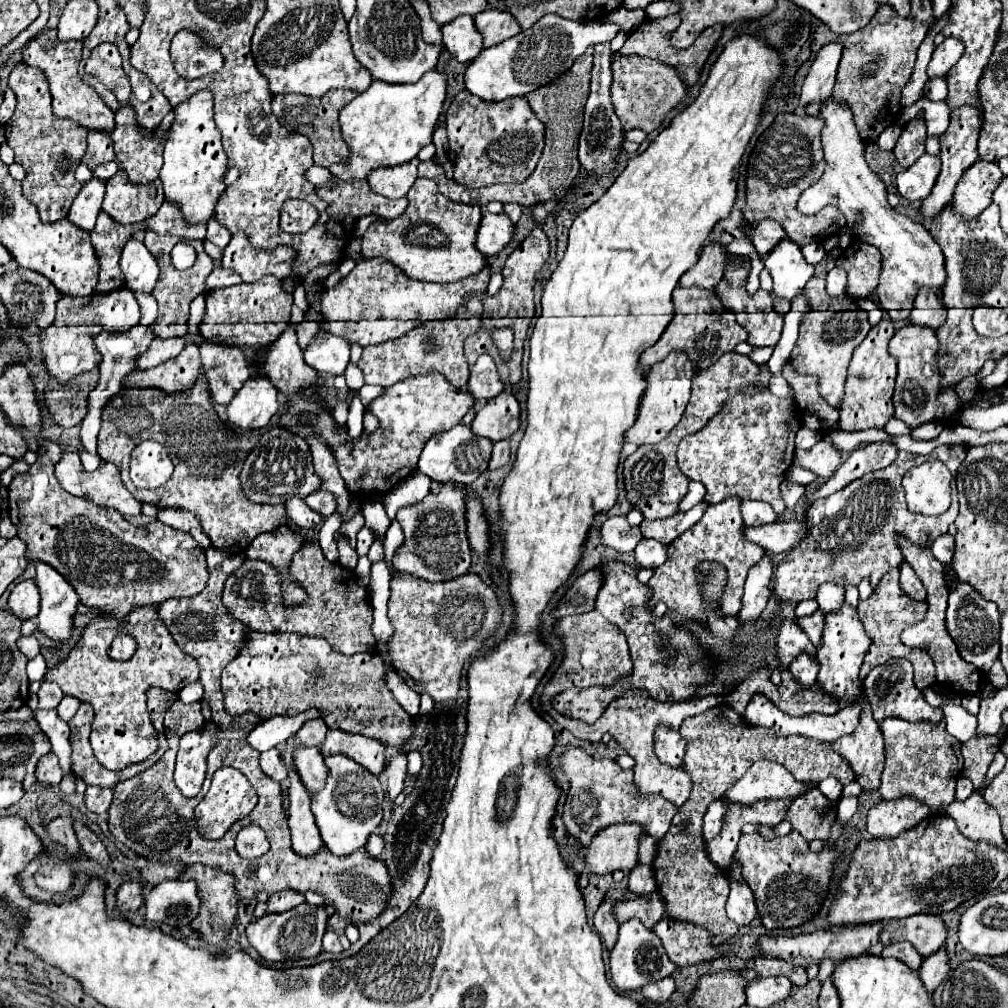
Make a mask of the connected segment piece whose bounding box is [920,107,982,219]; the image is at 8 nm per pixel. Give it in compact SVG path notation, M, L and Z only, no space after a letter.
M958 107L958 111L952 111L950 115L952 115L950 125L948 125L946 133L940 137L942 171L936 179L936 185L934 185L930 197L926 197L922 201L922 207L920 207L922 215L926 219L932 219L934 215L938 215L942 211L942 207L946 207L952 201L954 187L956 187L958 179L978 159L978 137L980 137L980 129L982 129L982 109L978 109L978 107Z

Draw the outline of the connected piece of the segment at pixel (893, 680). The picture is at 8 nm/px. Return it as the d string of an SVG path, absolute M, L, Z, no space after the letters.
M888 659L884 665L878 665L870 671L870 675L864 681L866 699L870 699L872 717L876 723L882 723L886 717L900 717L904 721L930 721L940 723L944 719L942 709L934 709L926 703L922 691L914 685L914 673L908 659Z

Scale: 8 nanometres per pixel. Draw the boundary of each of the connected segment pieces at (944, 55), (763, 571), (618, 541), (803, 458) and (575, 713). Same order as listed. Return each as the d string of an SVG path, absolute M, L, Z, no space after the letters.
M946 37L932 55L932 61L928 65L928 77L944 77L950 67L962 57L962 41L954 39L954 37Z
M764 555L762 561L748 571L748 577L744 583L744 597L742 597L744 605L742 605L742 611L738 613L738 619L742 623L756 621L764 611L770 597L772 571L774 571L774 565L768 555Z
M610 517L602 525L602 543L620 553L634 551L640 539L640 527L632 527L626 517Z
M822 439L808 451L794 453L794 465L810 469L818 477L824 477L824 479L828 479L838 469L840 463L842 463L842 453L828 439Z
M618 687L570 689L570 691L560 693L554 699L554 707L558 713L566 717L574 717L584 723L594 723L600 717L600 713L606 709L610 699L614 699L616 695L618 695Z

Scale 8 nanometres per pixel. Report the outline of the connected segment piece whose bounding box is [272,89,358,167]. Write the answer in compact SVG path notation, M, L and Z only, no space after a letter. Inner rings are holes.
M334 89L330 93L326 93L322 99L314 99L314 97L306 97L306 95L276 95L274 103L272 103L272 111L278 117L278 121L300 135L306 135L314 147L314 165L320 167L328 167L332 163L346 163L346 159L350 157L350 147L346 145L346 141L342 139L340 133L340 123L338 123L338 113L344 105L348 105L358 93L350 91L350 89Z

